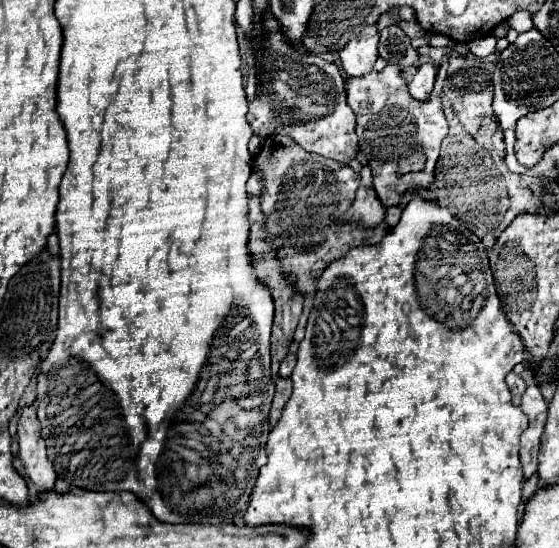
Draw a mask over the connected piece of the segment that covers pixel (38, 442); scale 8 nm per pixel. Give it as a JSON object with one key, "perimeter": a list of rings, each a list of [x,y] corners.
{"perimeter":[[[27,407],[21,415],[17,441],[19,441],[19,459],[23,461],[25,475],[33,483],[35,491],[45,493],[53,489],[57,475],[47,459],[45,441],[41,439],[41,425],[37,421],[33,407]]]}

